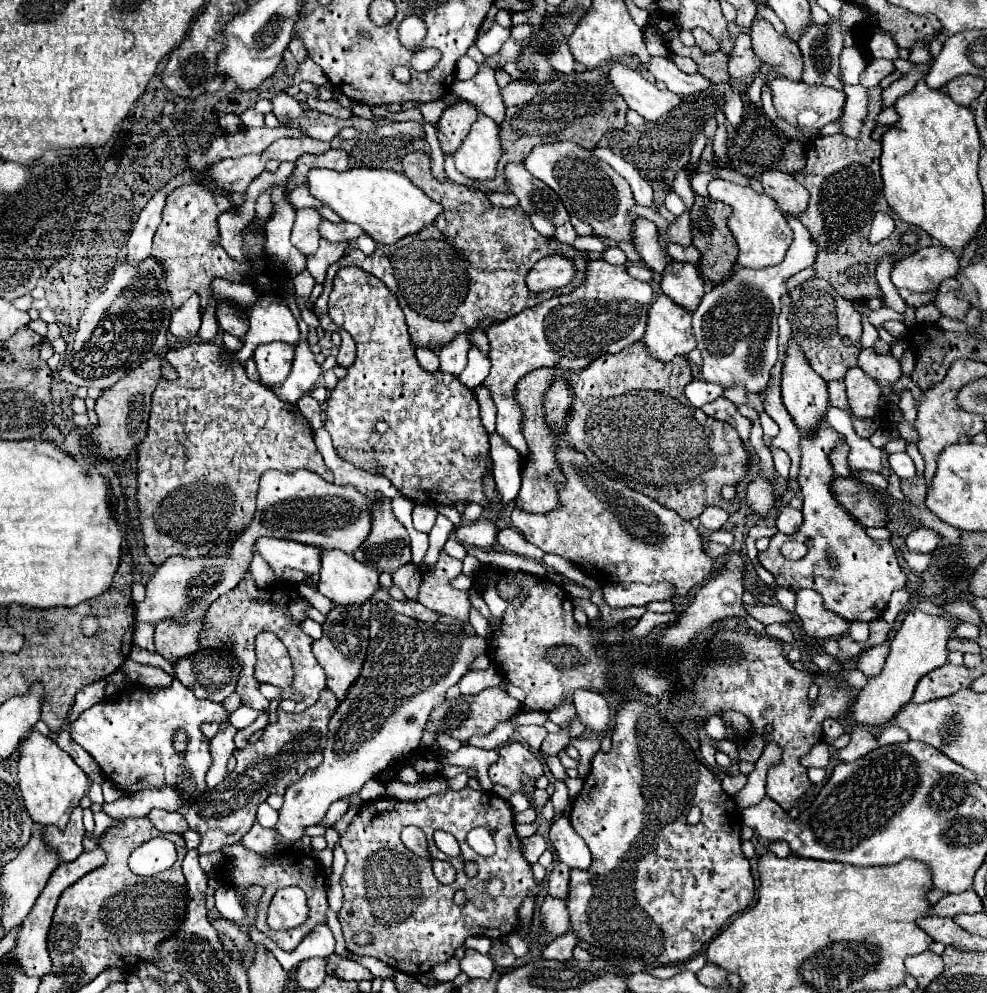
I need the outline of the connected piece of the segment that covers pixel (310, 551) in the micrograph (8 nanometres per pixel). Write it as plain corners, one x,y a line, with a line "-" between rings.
259,538
255,542
257,552
269,562
269,566
277,574
277,584
281,584
281,574
285,568
297,568
307,576
317,574
321,570
321,550
319,546
301,544
295,540
279,540
279,538

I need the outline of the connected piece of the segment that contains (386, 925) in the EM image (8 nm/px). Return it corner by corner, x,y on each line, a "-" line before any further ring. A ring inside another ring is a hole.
469,786
459,792
443,792
417,802
397,802
391,798
371,802
355,816
339,842
347,854
347,864
341,876
343,908
337,918
343,926
347,950
357,956
375,956
391,968
411,976
423,976
435,964
447,962
469,936
487,936
495,940
515,932
521,926
519,908
523,900
529,892
537,896
541,890
541,884
533,878
531,864
521,854
521,840
515,834
509,804
493,792
477,792
-
409,824
419,826
427,834
431,860
439,858
455,866
457,880
453,884
441,884
431,870
431,860
415,856
401,844
401,828
-
477,826
491,832
497,844
495,856
483,858
465,844
467,832
-
435,830
451,832
461,846
461,856
445,856
433,842
-
465,862
477,864
477,876
465,876
-
491,878
503,880
503,892
497,898
487,894
487,882
-
457,890
465,892
467,900
463,906
453,902
-
359,930
371,932
373,944
357,946
353,934

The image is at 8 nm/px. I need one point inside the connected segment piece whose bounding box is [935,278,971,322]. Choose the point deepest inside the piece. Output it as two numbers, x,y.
950,306

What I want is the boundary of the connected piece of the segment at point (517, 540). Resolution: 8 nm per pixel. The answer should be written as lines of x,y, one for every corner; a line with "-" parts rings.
513,528
501,530
497,540
507,552
513,552
513,554
519,554
519,556
525,556
525,558
533,558
533,560
543,560
545,552
535,548
533,544
527,544
527,540
523,540
523,536
519,536
519,532
515,532

